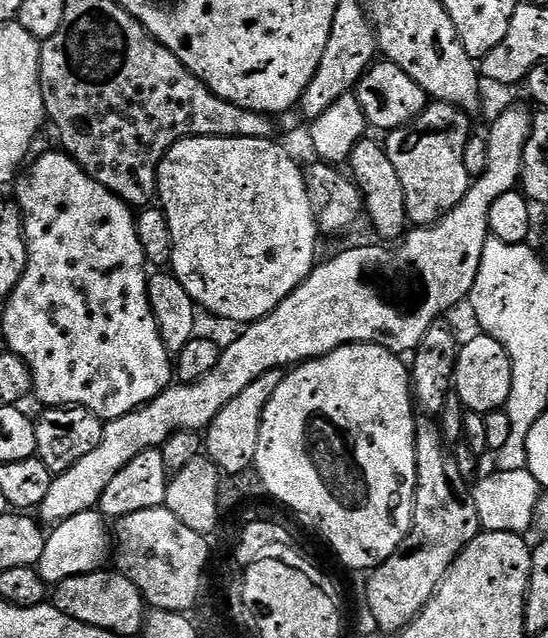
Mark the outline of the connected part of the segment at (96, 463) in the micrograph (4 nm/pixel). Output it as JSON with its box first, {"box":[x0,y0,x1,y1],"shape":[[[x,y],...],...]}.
{"box":[40,107,532,525],"shape":[[[510,107],[507,111],[502,111],[494,119],[494,124],[491,125],[490,131],[486,135],[486,144],[488,145],[488,165],[484,165],[484,173],[480,173],[471,182],[468,193],[464,193],[464,197],[460,201],[460,205],[456,205],[456,209],[452,209],[444,217],[440,217],[440,221],[428,224],[427,227],[414,227],[407,230],[404,238],[397,244],[398,247],[393,251],[393,246],[378,245],[382,247],[350,247],[347,251],[342,251],[339,255],[331,257],[327,263],[319,262],[311,271],[310,276],[306,278],[299,287],[292,293],[288,293],[288,297],[284,297],[284,301],[280,301],[280,305],[276,305],[276,309],[272,309],[272,313],[268,313],[262,319],[257,319],[254,323],[249,324],[245,328],[243,335],[238,335],[230,344],[225,344],[222,347],[222,356],[216,361],[216,369],[212,369],[212,373],[208,373],[208,377],[204,377],[198,383],[178,383],[171,385],[158,394],[150,403],[146,403],[138,410],[128,413],[119,419],[111,419],[103,426],[102,436],[100,437],[100,445],[96,445],[96,449],[92,449],[92,453],[88,453],[88,457],[80,457],[80,461],[76,461],[76,465],[72,465],[72,469],[68,469],[64,473],[54,476],[52,485],[48,489],[48,497],[44,497],[40,514],[42,514],[41,522],[43,524],[57,525],[65,521],[66,518],[73,517],[78,513],[85,511],[93,511],[102,502],[102,494],[104,489],[108,489],[108,484],[112,482],[112,477],[116,477],[116,473],[120,473],[120,469],[124,469],[124,465],[128,465],[128,461],[132,461],[132,457],[138,457],[142,451],[152,451],[161,448],[162,444],[167,443],[173,435],[177,435],[180,431],[201,432],[203,429],[210,426],[210,422],[216,417],[216,413],[220,413],[220,409],[224,409],[224,405],[228,405],[228,401],[232,401],[232,397],[236,397],[236,393],[244,393],[244,389],[248,389],[248,385],[252,385],[252,381],[256,381],[256,377],[264,377],[266,371],[282,371],[283,369],[293,368],[295,365],[301,364],[307,359],[319,359],[322,355],[328,354],[330,351],[336,350],[337,347],[344,347],[347,343],[375,343],[384,349],[395,353],[412,353],[420,345],[420,337],[424,337],[424,333],[428,333],[428,325],[439,322],[443,318],[445,311],[450,311],[458,302],[465,300],[469,296],[472,289],[472,281],[476,281],[476,269],[480,269],[480,253],[484,253],[484,245],[486,239],[491,237],[490,234],[490,214],[492,213],[492,205],[496,201],[500,201],[500,197],[504,197],[504,193],[515,190],[519,186],[522,177],[522,162],[524,161],[524,149],[526,142],[530,136],[530,124],[532,122],[531,112],[526,112],[522,107]]]}

